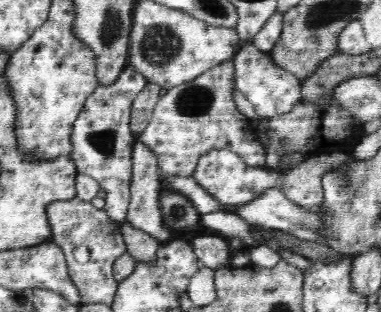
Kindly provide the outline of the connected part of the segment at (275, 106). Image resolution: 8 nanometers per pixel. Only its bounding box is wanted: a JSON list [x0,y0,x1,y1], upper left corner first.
[233,40,301,116]

